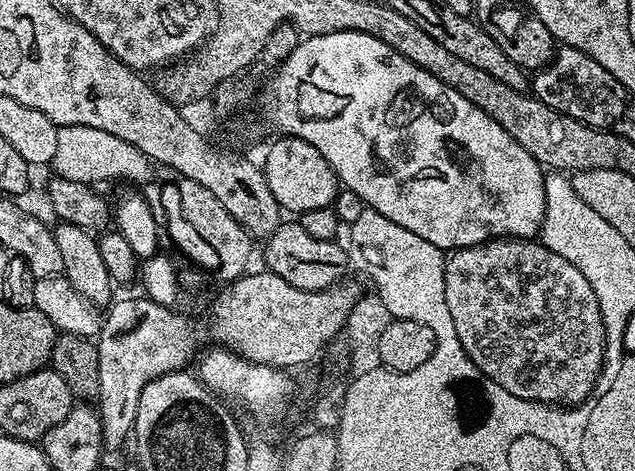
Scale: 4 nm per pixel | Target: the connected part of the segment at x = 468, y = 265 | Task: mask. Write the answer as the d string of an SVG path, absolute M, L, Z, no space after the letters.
M506 237L449 252L444 278L446 307L450 307L454 331L466 355L498 387L506 387L518 399L540 401L543 405L567 407L591 398L606 369L604 324L594 287L574 263L562 259L539 240Z

